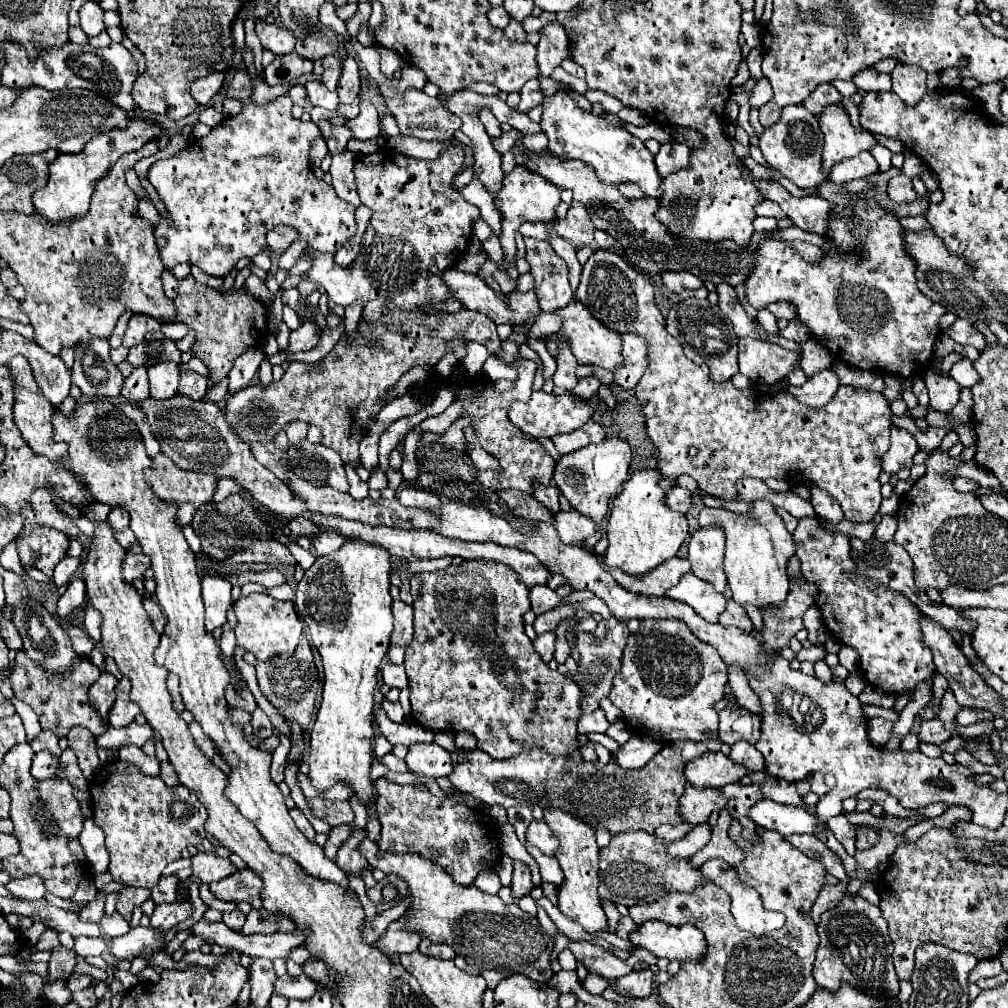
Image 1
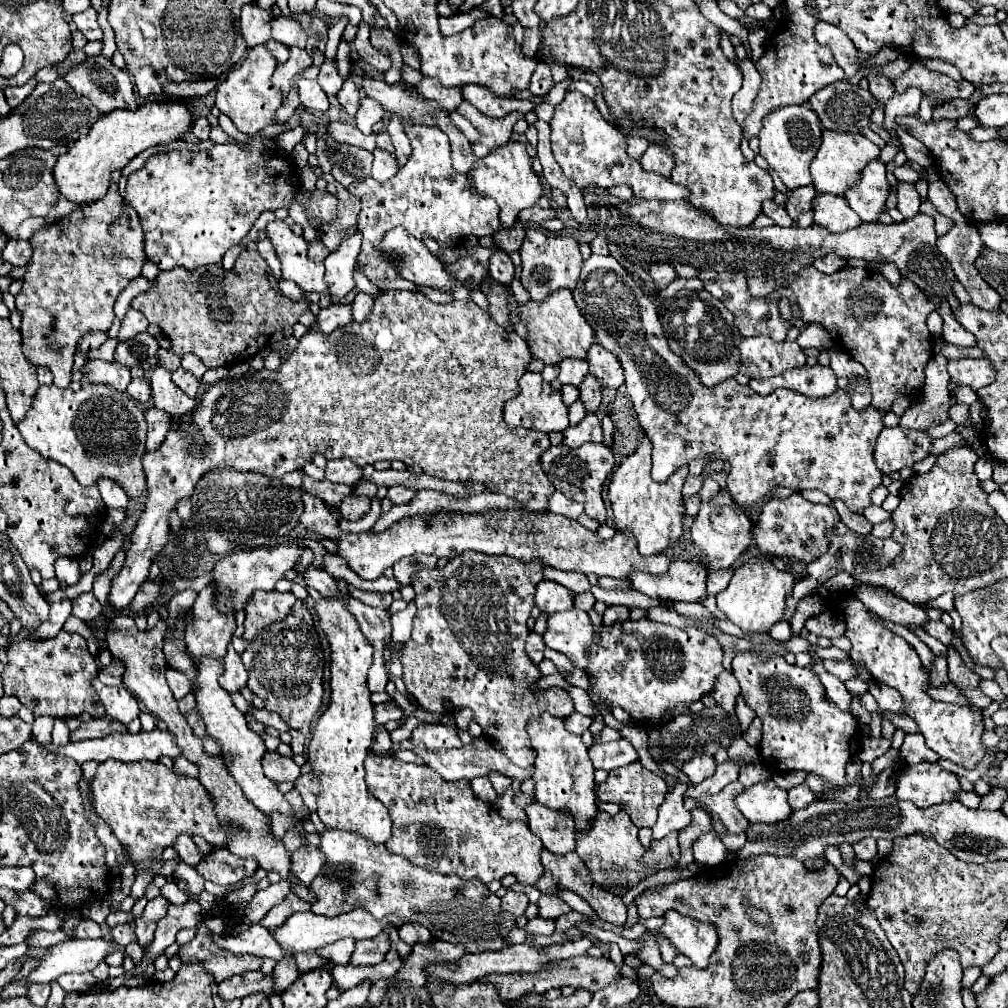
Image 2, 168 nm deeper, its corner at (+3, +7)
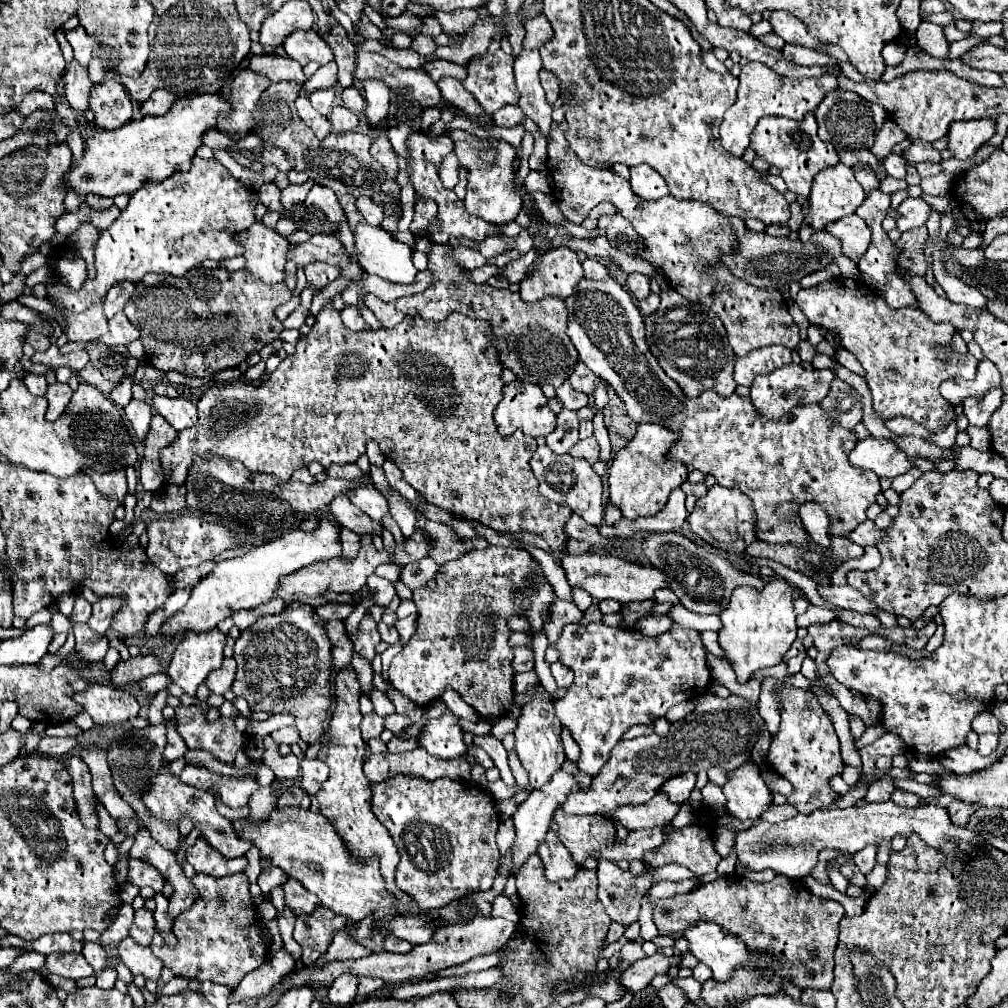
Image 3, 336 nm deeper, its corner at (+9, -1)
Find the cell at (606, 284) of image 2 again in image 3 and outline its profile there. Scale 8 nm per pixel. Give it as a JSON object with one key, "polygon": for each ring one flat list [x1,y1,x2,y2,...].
{"polygon":[[583,278,579,286,575,288,575,294,571,294,567,300,567,314,569,314,569,328,567,334,571,342,575,344,581,362,587,364,591,372,595,372,599,378,603,378,615,394,623,400,627,414,639,424,639,422,659,422,661,426,667,426,669,430,681,430,681,440,675,442,671,448,669,458,675,458,687,466,693,466,695,470,713,474,721,486,739,486,755,508,755,530,757,538,773,544,801,544,813,543,804,529,801,518,793,516,791,519,783,519,777,514,777,506,783,502,793,504,805,504,815,502,819,504,831,518,829,522,829,536,845,536,851,530,855,530,857,524,865,522,867,508,875,502,877,494,881,494,879,478,873,472,859,470,849,464,849,452,857,444,857,438,851,430,841,428,835,424,821,408,815,406,799,406,795,414,787,414,787,418,781,418,779,422,771,422,769,418,759,418,755,414,755,408,751,406,749,396,737,396,731,394,727,398,715,394,715,392,703,392,699,398,689,400,675,382,661,370,655,356,651,354,647,342,645,342,645,324,639,308,627,294,627,290,613,278,607,278,603,282,587,280]]}

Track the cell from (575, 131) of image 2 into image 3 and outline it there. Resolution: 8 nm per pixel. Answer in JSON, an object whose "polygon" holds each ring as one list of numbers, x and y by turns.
{"polygon":[[567,122,551,124,547,172,555,180,553,196,569,222,581,224,589,210,593,210,597,204,611,202,617,212,633,224,633,230,643,240,635,254,663,272,671,288,685,300,703,304,707,310,719,316,735,356,745,356,755,348,765,348,771,344,781,344,789,350,797,350,801,342,799,328,787,312,787,302,781,298,781,294,775,288,757,288,747,284,721,264,721,258,731,254,737,246,735,226,729,222,727,214,695,200,675,200,665,196,659,202,647,202,637,198,629,182,619,178,613,170,595,170,591,166,583,166,583,162,579,162,575,152,567,146,565,130]]}

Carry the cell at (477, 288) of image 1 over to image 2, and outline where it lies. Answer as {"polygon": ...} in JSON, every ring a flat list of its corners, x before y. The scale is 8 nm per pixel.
{"polygon":[[393,228,393,230,389,230,389,234,387,234,385,240,381,242,381,250,383,250,383,252,389,252,389,254,393,254,393,252,399,254,399,258,401,258,399,274,401,274,405,280,411,280,411,282,417,284,417,286,429,286,429,288,435,288,435,290,441,290,441,292,449,292,449,294,453,296,453,300,471,300,471,290,473,290,473,288,471,288,469,284,457,280,453,274,449,274,449,272,445,270,445,264,443,264,437,256,433,256,421,240,417,240,417,238,409,236,409,234,405,234,403,228]]}

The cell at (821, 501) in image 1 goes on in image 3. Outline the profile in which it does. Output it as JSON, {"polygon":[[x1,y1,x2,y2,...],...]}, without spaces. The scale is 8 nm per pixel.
{"polygon":[[865,520,863,524,859,524,859,526,849,534,849,538,851,538,853,542,857,542,859,546,877,546,881,540,887,538,887,534,883,534,883,530,879,530,873,520]]}

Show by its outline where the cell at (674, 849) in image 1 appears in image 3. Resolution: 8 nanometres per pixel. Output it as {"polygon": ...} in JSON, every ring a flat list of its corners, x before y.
{"polygon":[[599,860,599,900,603,902,611,920,629,926,637,920,641,898,651,886,653,868,647,866,643,876,633,876,629,870,621,870,615,862]]}

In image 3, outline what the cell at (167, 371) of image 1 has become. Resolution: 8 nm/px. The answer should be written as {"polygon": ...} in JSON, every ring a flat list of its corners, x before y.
{"polygon":[[153,398,155,410,175,428,185,430,197,422,197,406,187,398]]}

